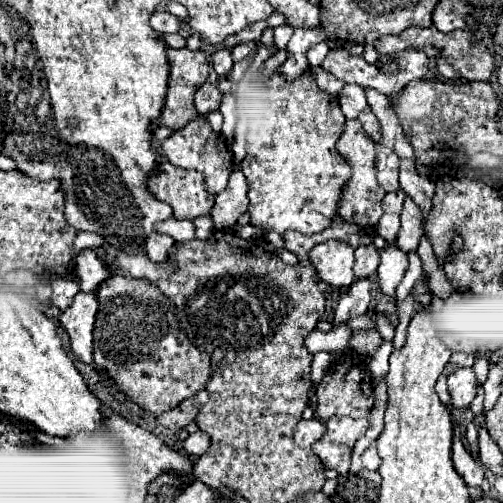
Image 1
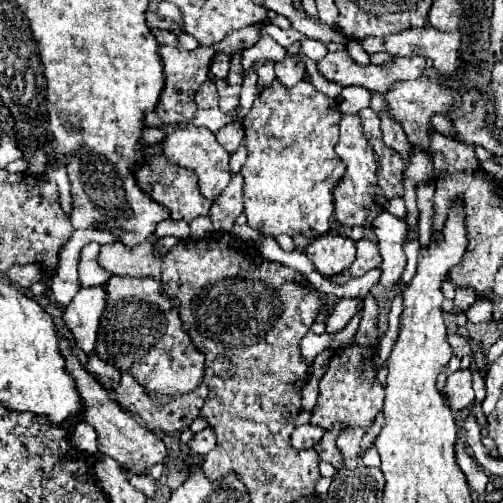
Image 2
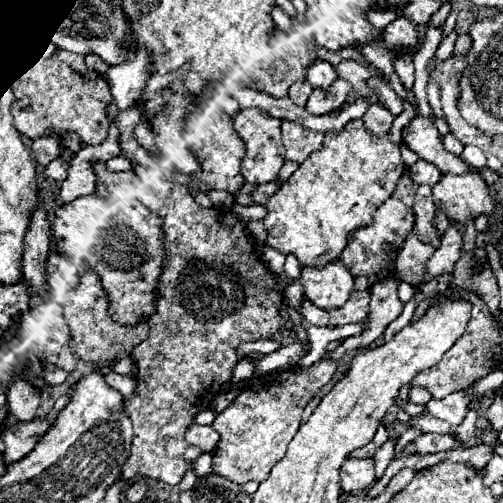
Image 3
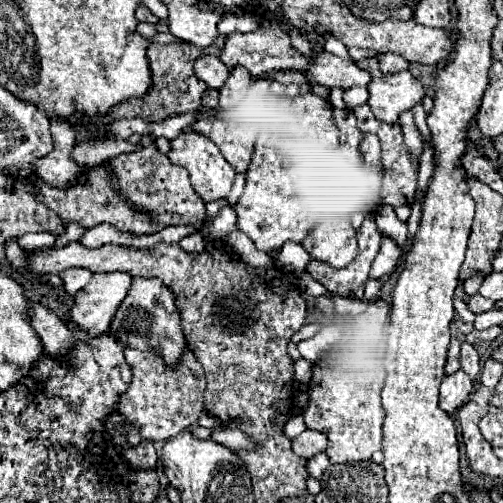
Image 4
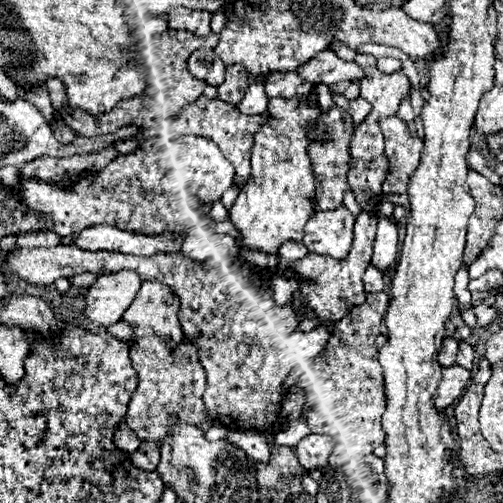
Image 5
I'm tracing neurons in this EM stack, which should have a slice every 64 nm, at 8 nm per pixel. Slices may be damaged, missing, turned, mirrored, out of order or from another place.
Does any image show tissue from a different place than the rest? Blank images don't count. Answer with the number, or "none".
none

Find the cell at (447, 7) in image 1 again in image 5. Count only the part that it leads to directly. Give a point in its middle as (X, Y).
(427, 3)

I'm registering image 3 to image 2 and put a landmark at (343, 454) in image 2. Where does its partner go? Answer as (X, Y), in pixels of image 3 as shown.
(226, 468)

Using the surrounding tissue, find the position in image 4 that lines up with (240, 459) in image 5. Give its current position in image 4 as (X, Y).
(238, 454)

